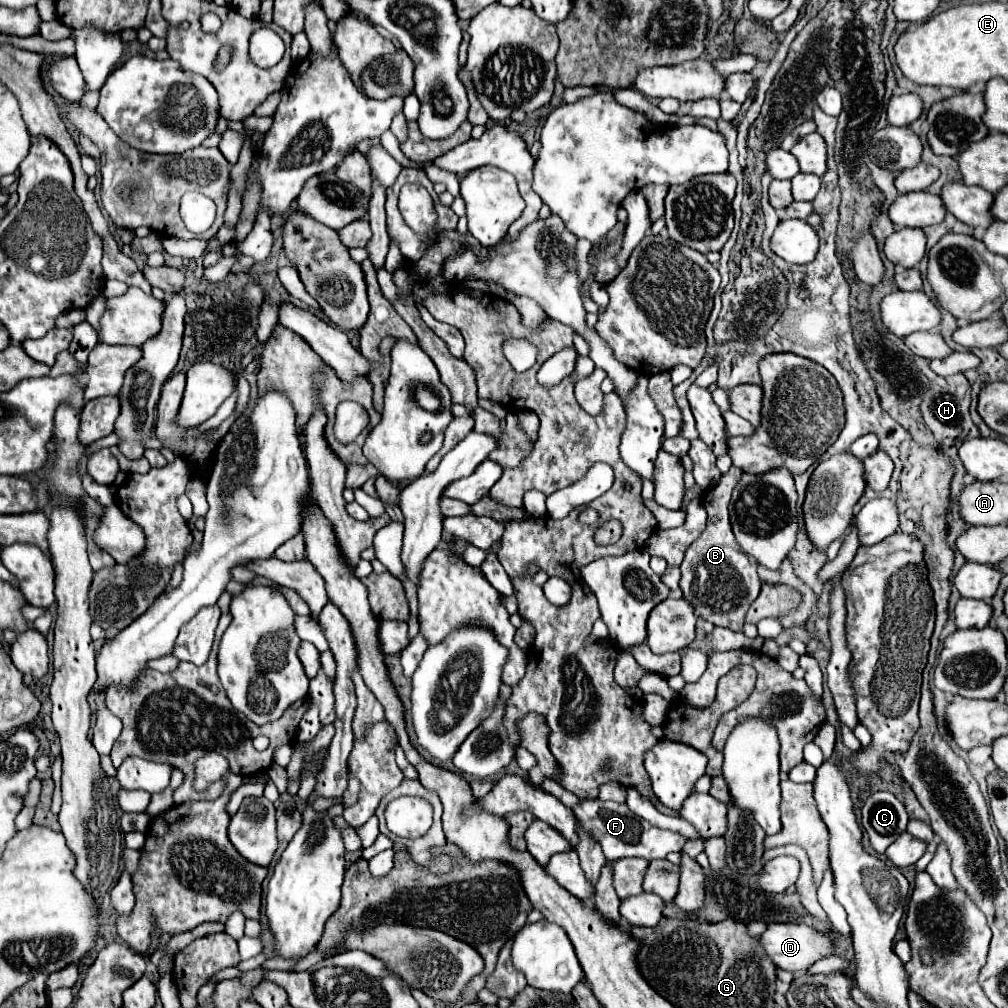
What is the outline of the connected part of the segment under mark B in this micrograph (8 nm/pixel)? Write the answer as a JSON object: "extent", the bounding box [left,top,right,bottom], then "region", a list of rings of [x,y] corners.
{"extent":[681,466,761,630],"region":[[[731,466],[727,474],[721,476],[721,480],[705,490],[703,494],[703,506],[709,514],[707,526],[701,532],[701,536],[687,548],[685,560],[681,564],[681,590],[683,598],[699,610],[701,618],[715,626],[725,626],[731,630],[741,630],[743,628],[743,618],[751,606],[751,602],[759,596],[761,592],[761,580],[757,574],[757,562],[741,550],[737,544],[731,524],[729,524],[729,512],[727,504],[731,498],[731,492],[735,484],[739,482],[743,470],[737,466]]]}

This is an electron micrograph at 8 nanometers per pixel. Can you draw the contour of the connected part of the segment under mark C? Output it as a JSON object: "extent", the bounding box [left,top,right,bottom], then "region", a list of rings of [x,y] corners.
{"extent":[861,792,907,852],"region":[[[873,792],[863,804],[861,824],[877,852],[885,852],[905,832],[907,822],[905,804],[891,792]]]}

